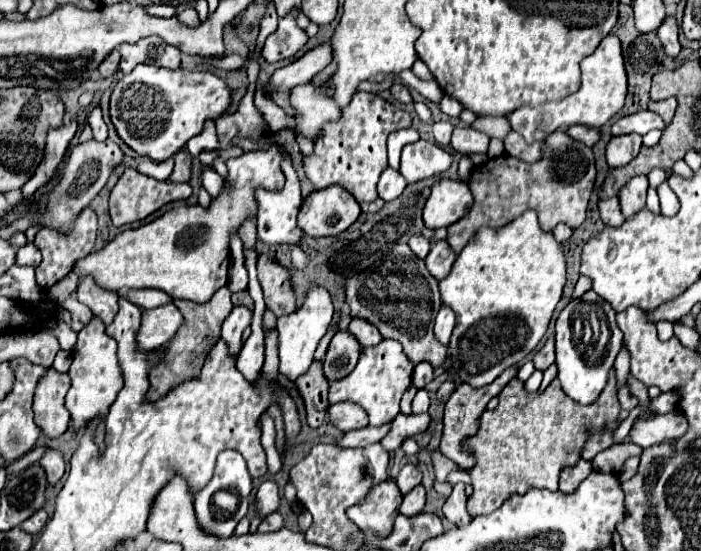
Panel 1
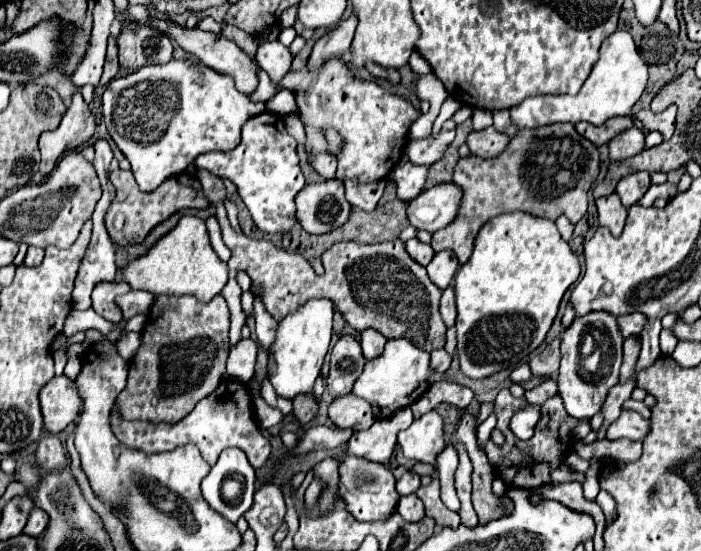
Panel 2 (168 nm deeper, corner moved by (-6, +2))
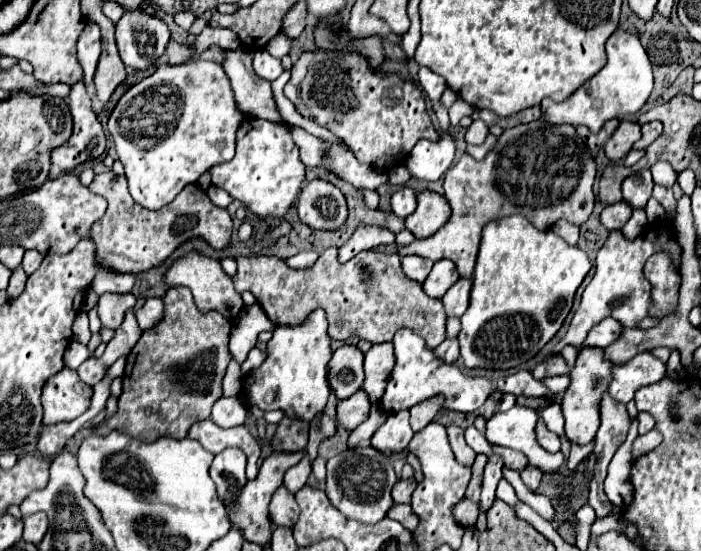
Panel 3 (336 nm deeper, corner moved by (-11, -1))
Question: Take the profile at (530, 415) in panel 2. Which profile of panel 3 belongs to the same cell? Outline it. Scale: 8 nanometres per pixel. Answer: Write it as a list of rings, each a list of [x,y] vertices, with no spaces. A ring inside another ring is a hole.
[[[512,407],[510,411],[494,413],[486,421],[486,441],[490,445],[500,445],[500,447],[510,447],[528,457],[528,461],[542,471],[554,471],[564,463],[562,453],[548,453],[536,443],[534,435],[534,425],[538,419],[536,409],[528,407]]]

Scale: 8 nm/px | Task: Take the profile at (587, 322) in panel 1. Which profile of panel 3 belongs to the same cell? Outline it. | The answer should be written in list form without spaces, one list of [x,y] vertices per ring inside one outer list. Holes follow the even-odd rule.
[[[582,349],[578,353],[578,361],[574,365],[574,369],[570,371],[570,387],[562,397],[562,411],[564,411],[564,435],[570,443],[574,445],[586,445],[594,439],[598,427],[600,427],[600,395],[608,389],[610,383],[610,367],[612,363],[608,363],[602,357],[602,349]]]

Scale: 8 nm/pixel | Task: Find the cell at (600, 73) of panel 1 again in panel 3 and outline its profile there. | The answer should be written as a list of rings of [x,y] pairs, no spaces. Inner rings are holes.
[[[616,29],[606,41],[606,53],[606,65],[584,85],[580,85],[568,99],[560,103],[552,99],[542,101],[540,107],[544,121],[552,124],[571,124],[575,127],[586,125],[592,133],[596,133],[608,119],[638,113],[638,109],[646,103],[652,91],[652,65],[640,39],[624,29]]]

